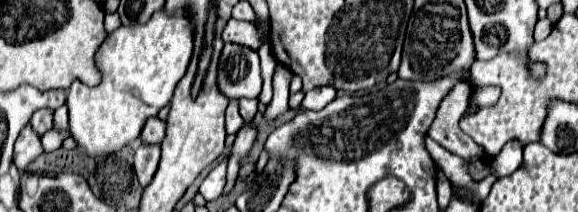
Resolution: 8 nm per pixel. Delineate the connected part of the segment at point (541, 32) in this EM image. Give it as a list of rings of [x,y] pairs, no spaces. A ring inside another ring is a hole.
[[[548,17],[538,19],[535,29],[534,29],[534,40],[539,42],[544,40],[549,36],[553,28],[553,23],[548,19]]]

